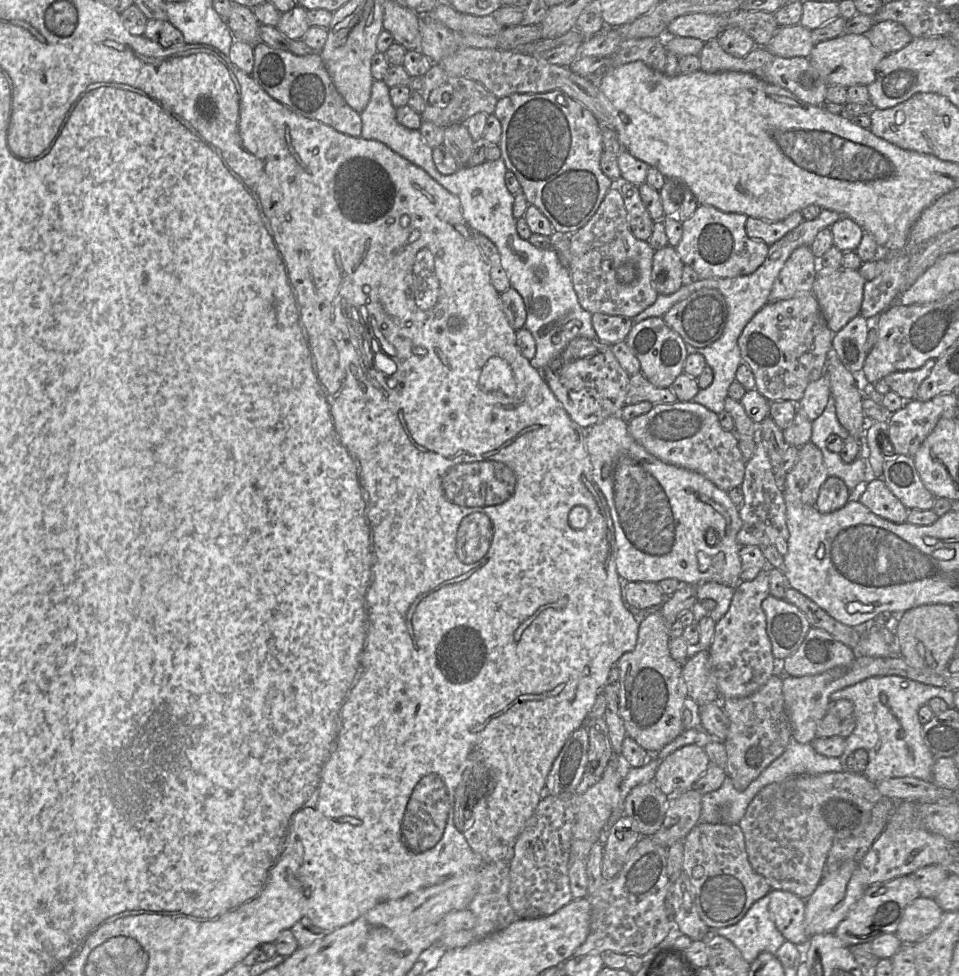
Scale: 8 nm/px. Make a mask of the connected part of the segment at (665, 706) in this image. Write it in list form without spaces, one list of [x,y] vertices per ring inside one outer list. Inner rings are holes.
[[[661,607],[659,611],[655,611],[643,619],[639,624],[638,639],[634,650],[624,653],[616,662],[616,666],[619,669],[619,714],[624,722],[626,733],[629,737],[634,739],[642,748],[649,753],[657,754],[663,747],[675,740],[685,730],[682,721],[682,712],[686,707],[686,699],[688,698],[686,693],[686,686],[683,679],[682,668],[683,663],[680,663],[672,658],[669,649],[669,629],[670,625],[661,613]]]

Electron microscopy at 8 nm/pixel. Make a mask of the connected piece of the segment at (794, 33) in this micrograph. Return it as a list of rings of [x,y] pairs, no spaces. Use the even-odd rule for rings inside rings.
[[[797,24],[779,27],[765,48],[770,53],[784,58],[798,56],[809,58],[814,45],[812,31]]]

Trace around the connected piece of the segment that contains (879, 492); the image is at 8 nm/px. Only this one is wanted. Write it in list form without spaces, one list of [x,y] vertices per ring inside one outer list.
[[[873,478],[866,483],[865,490],[859,497],[859,502],[874,514],[893,523],[907,521],[909,510],[890,491],[882,478]]]

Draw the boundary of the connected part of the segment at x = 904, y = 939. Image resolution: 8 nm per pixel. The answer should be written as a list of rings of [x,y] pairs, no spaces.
[[[920,896],[906,906],[895,935],[903,944],[914,945],[938,927],[942,914],[934,899]]]

